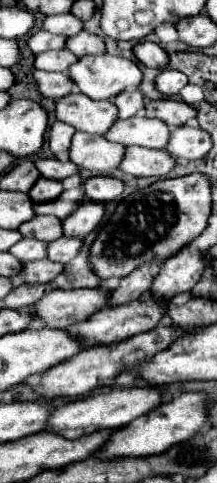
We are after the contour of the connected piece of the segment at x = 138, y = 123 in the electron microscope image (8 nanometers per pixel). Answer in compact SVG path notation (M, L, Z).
M142 115L116 121L114 127L106 133L108 141L120 143L120 145L142 145L152 149L164 149L170 143L172 129L158 119L148 119Z

